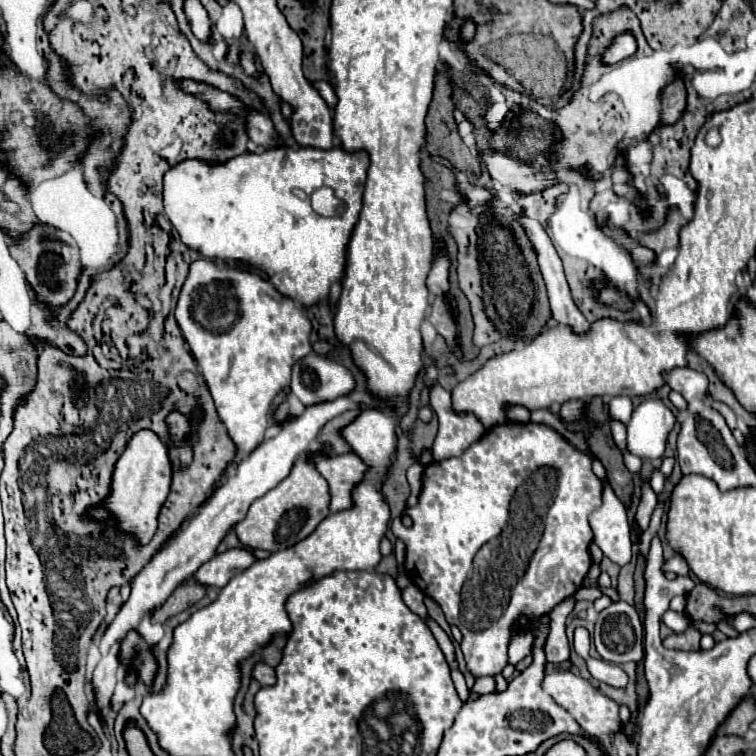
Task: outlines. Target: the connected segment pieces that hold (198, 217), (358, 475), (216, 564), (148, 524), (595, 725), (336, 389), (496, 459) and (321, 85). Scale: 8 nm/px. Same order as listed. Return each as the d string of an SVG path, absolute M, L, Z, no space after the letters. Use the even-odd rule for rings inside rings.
M298 148L298 150L264 150L262 154L242 154L238 158L232 158L230 162L226 162L226 166L210 166L206 162L180 162L178 166L174 166L174 170L168 170L164 176L164 212L170 218L172 226L178 230L180 240L200 252L204 258L208 260L238 260L244 264L250 264L258 270L262 270L268 280L278 288L280 294L294 298L296 302L300 302L302 306L312 306L324 298L328 298L330 294L330 286L334 282L338 282L344 274L344 264L346 264L346 246L350 242L350 234L354 230L354 224L358 222L360 216L360 208L362 208L362 192L364 192L364 184L366 184L366 174L368 174L368 166L370 166L370 158L364 150L358 152L346 152L344 148L330 148L330 150L320 150L320 148ZM328 186L334 190L334 196L342 202L336 208L336 216L332 218L324 218L320 214L314 214L312 206L310 206L310 196L314 190Z
M342 454L342 456L318 456L316 466L320 474L330 484L330 510L342 512L350 510L354 506L352 502L352 490L364 480L364 474L368 472L368 466L358 458L356 454Z
M234 548L234 550L228 550L224 554L216 554L214 558L210 558L210 562L206 562L206 566L200 566L196 570L194 580L198 580L200 584L206 584L206 586L222 588L230 582L232 576L246 570L254 562L256 562L256 558L252 554L252 550Z
M140 430L128 442L124 454L116 462L116 470L112 476L112 492L108 500L100 508L90 510L90 516L96 520L104 520L110 514L116 516L120 530L142 538L148 542L156 532L156 516L170 492L170 478L172 478L172 464L166 454L166 446L162 446L160 438L152 430Z
M568 670L564 672L554 672L554 674L546 674L544 678L544 690L562 706L566 708L572 718L582 726L582 730L600 740L600 742L612 742L614 740L614 734L618 734L624 726L622 726L622 720L620 720L620 714L618 714L618 704L614 700L610 700L608 696L604 696L602 692L598 692L588 680L584 680L582 676L576 676Z
M308 354L304 362L294 364L290 388L306 406L312 406L350 394L356 388L356 378L352 370L332 358Z
M500 424L488 430L478 442L474 442L468 450L464 450L460 456L442 460L442 462L432 462L424 470L424 490L418 496L418 504L412 508L406 508L402 514L412 518L412 528L406 528L402 524L402 516L392 520L392 534L400 538L406 544L406 574L416 584L426 596L434 598L440 608L446 614L446 620L462 632L462 652L466 660L466 668L474 678L480 676L490 676L490 674L500 674L502 668L508 664L508 644L518 628L520 616L526 616L530 620L536 620L544 614L548 614L558 602L566 600L568 596L574 596L574 592L582 586L582 580L586 572L592 566L590 554L588 554L588 544L592 542L592 528L588 524L588 516L602 504L602 482L596 478L592 472L592 458L586 452L576 450L562 434L558 434L554 428L544 426L544 424ZM484 544L490 544L490 560L488 560L488 570L474 570L474 556L480 552Z
M316 82L314 86L318 88L320 96L322 96L322 98L324 98L324 102L328 104L328 108L330 108L330 110L334 110L334 108L336 108L336 102L338 102L338 98L336 98L336 92L332 90L332 86L330 86L328 82Z

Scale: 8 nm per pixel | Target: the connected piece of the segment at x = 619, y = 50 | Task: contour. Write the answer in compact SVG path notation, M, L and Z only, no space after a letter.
M624 32L620 36L616 36L610 46L606 48L606 52L602 54L602 62L604 64L616 64L628 56L632 56L636 52L638 44L636 44L636 38L630 34L630 32Z

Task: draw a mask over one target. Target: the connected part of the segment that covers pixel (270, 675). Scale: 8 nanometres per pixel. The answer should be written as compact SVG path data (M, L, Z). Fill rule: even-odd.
M256 664L254 668L254 678L262 684L262 686L274 686L276 684L276 672L274 668L266 666L266 664Z

